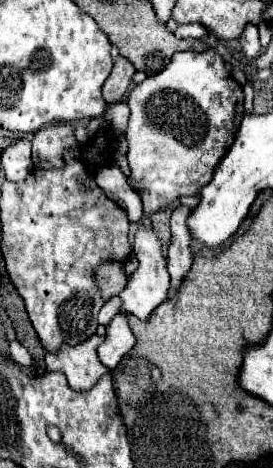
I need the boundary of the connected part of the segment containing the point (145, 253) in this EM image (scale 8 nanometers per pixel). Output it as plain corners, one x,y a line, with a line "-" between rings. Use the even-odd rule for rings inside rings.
144,225
138,229
138,233
134,237
134,255
138,257
138,269
132,273
126,289
120,293
122,313
130,313
144,321
166,299
168,287
170,287
170,275
166,269
166,259
162,255
162,243
154,229
148,229

